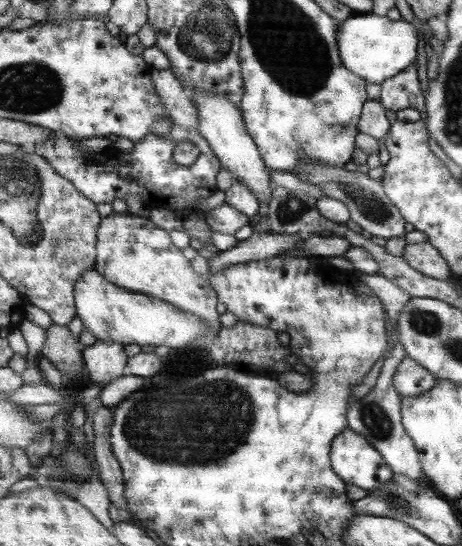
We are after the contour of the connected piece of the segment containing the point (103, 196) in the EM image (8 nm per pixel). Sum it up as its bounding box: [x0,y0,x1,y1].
[34,122,223,221]

